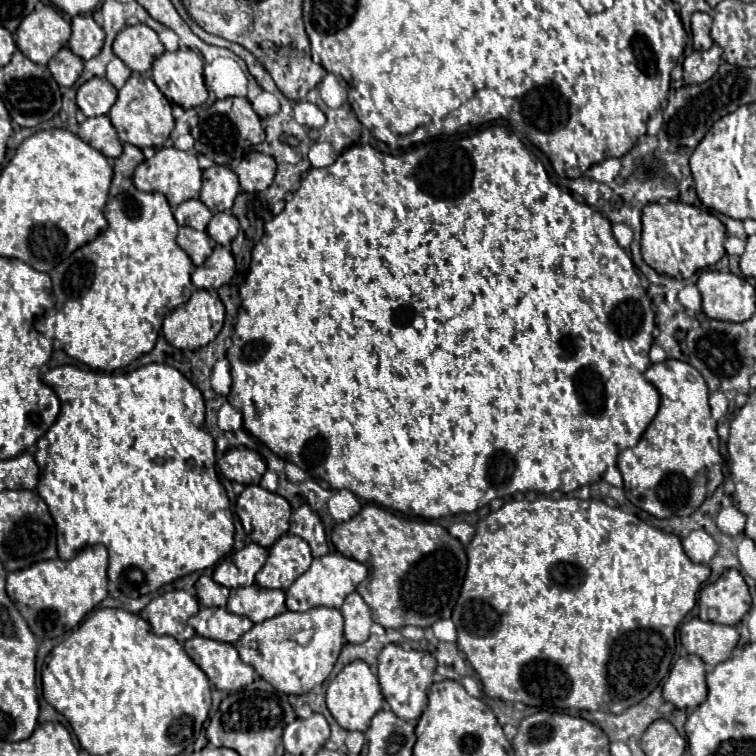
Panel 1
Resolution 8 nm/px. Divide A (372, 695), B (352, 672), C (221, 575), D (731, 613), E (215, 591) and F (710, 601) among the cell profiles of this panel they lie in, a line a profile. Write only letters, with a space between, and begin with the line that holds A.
A B
C
D F
E

